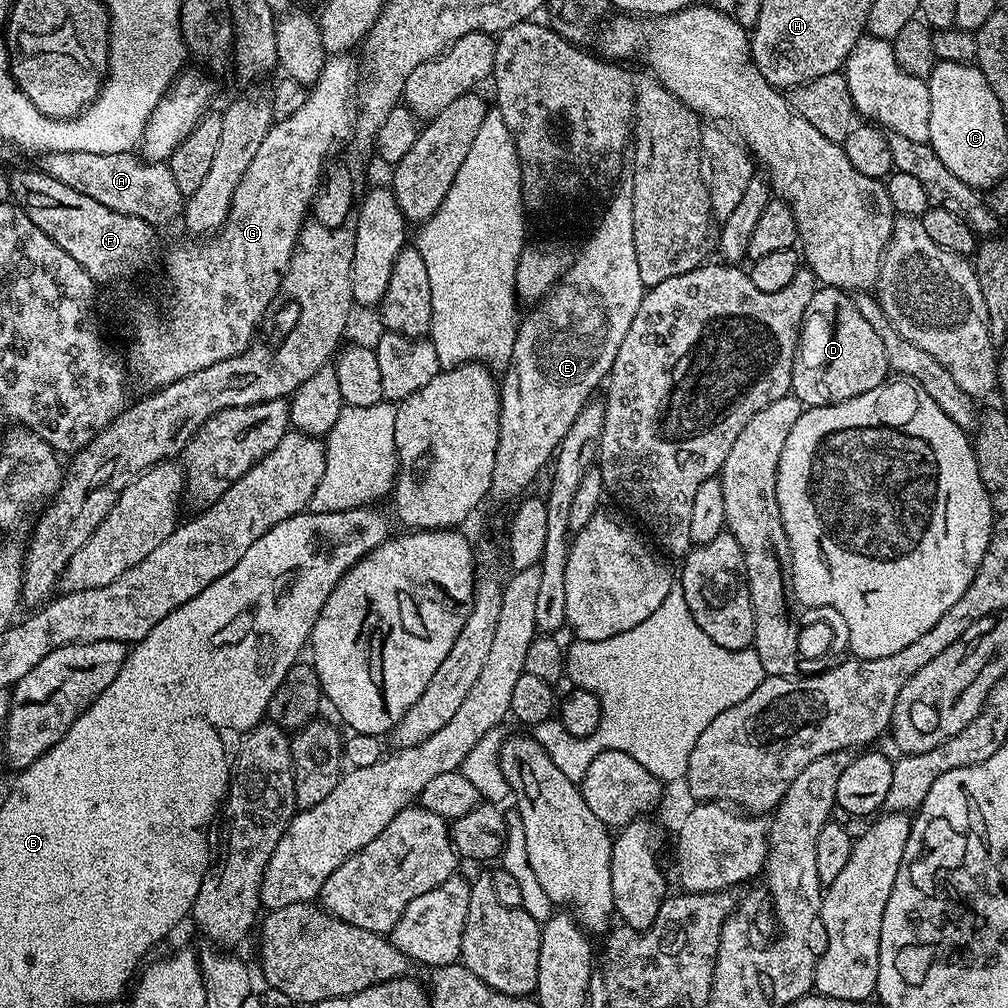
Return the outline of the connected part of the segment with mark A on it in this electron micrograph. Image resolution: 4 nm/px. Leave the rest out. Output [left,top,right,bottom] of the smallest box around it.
[39,150,185,226]

